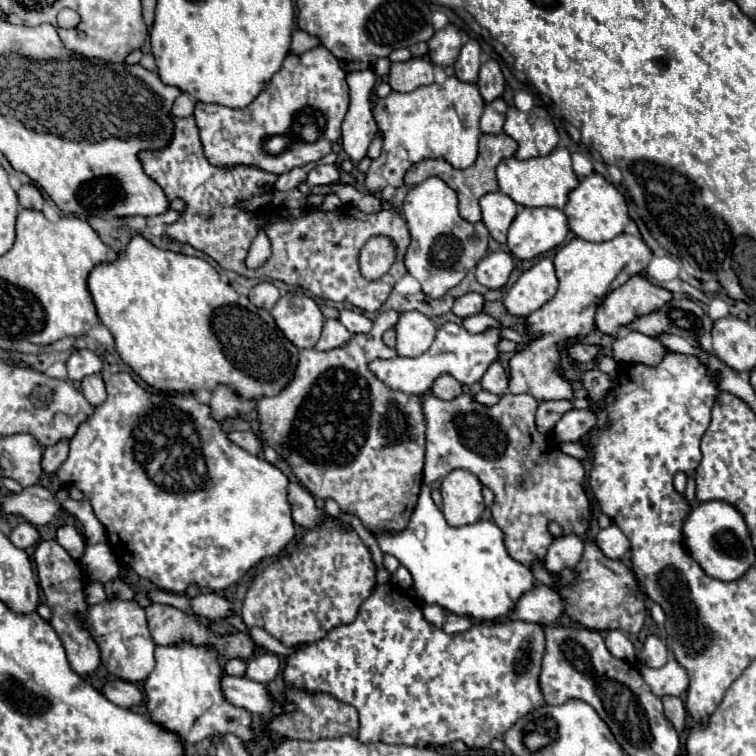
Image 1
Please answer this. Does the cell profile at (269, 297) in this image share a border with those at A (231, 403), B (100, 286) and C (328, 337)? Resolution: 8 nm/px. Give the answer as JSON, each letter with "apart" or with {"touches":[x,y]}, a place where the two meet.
{"A":"apart","B":{"touches":[257,305]},"C":"apart"}

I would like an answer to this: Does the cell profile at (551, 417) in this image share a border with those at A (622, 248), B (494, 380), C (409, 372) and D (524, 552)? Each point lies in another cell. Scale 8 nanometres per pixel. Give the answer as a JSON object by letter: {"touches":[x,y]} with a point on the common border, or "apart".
{"A":{"touches":[556,399]},"B":"apart","C":"apart","D":{"touches":[538,424]}}

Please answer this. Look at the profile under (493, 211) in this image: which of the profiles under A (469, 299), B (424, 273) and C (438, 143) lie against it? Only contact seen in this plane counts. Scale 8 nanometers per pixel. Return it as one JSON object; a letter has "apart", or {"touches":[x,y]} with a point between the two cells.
{"A":"apart","B":{"touches":[486,228]},"C":"apart"}

